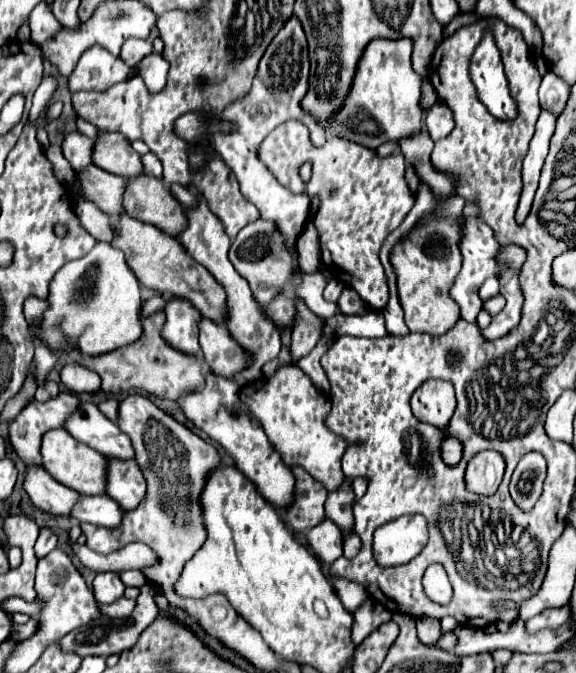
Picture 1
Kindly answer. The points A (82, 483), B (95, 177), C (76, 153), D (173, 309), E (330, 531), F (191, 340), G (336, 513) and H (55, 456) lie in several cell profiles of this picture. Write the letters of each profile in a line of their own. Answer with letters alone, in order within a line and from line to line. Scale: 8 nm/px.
A H
B
C
D F
E
G

